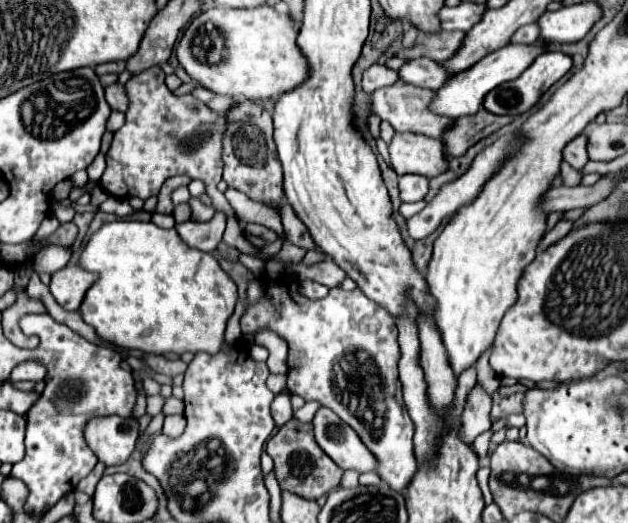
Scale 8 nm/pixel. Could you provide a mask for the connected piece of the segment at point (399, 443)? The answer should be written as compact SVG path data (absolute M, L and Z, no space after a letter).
M284 276L276 282L268 282L268 294L260 304L254 304L240 318L242 332L254 334L260 328L270 328L288 342L288 390L306 400L316 400L322 406L338 414L346 424L350 424L360 440L378 460L376 474L396 492L404 492L416 474L416 458L412 456L412 420L404 412L404 402L400 396L398 384L398 342L396 342L396 324L390 312L370 300L360 288L346 292L342 288L332 288L324 300L304 300L300 286L292 276Z

